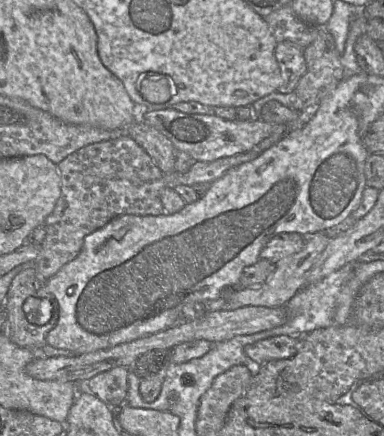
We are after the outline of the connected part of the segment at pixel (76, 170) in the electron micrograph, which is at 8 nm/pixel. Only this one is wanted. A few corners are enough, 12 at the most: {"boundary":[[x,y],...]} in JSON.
{"boundary":[[130,135],[57,166],[33,263],[49,280],[121,215],[164,214],[170,186]]}

